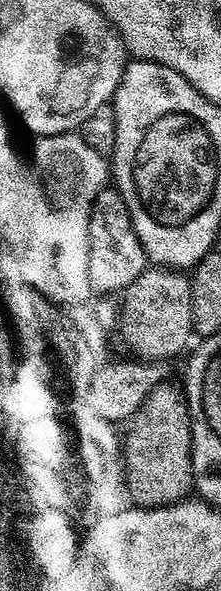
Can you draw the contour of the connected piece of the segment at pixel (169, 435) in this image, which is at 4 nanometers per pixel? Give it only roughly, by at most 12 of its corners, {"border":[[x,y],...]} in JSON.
{"border":[[159,383],[124,448],[142,508],[196,486],[190,406]]}

